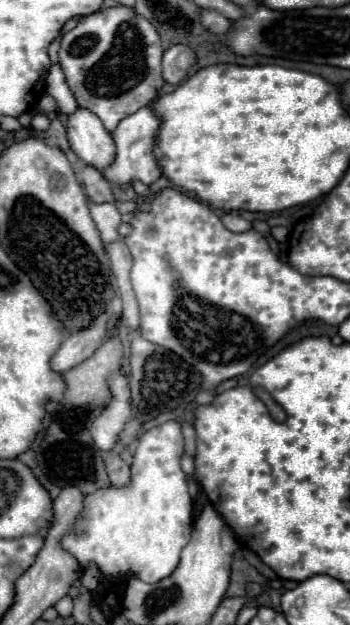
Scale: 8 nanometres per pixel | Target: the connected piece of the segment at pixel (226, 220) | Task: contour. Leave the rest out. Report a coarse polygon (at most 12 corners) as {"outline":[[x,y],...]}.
{"outline":[[225,212],[221,222],[231,232],[245,232],[251,228],[251,222],[239,214]]}

